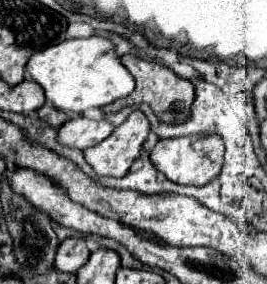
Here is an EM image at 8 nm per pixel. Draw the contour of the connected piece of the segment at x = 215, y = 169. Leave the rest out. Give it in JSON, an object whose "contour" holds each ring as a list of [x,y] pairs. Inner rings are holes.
{"contour":[[[185,135],[175,139],[161,139],[151,151],[151,163],[167,179],[181,185],[205,185],[215,179],[223,165],[223,141],[215,135]],[[187,143],[187,147],[183,145]]]}

